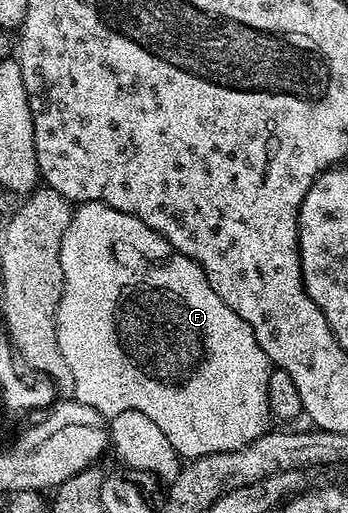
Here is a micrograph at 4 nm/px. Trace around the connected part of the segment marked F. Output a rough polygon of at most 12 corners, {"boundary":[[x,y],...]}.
{"boundary":[[101,202],[61,238],[74,399],[187,462],[268,431],[271,360]]}

